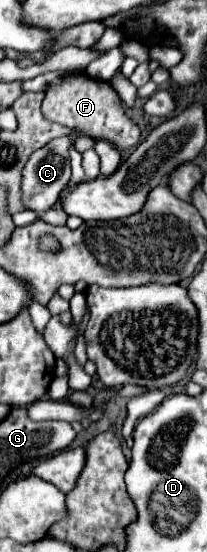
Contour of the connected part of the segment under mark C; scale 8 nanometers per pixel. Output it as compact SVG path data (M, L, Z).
M66 135L66 137L58 137L50 141L48 145L32 153L30 161L26 163L22 171L22 195L24 195L24 203L28 209L44 213L58 201L58 195L70 181L70 153L68 151L72 145L74 145L72 137Z

